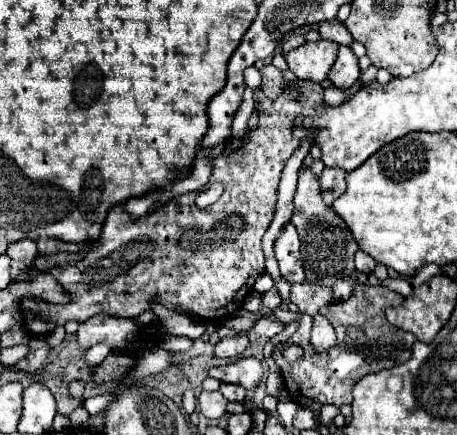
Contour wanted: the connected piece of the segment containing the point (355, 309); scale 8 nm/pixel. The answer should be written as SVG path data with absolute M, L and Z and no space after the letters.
M355 286L353 294L345 300L345 302L333 302L331 306L325 306L323 310L319 310L319 314L323 314L331 326L335 328L337 334L337 342L329 352L317 352L309 338L311 338L311 326L313 326L313 318L307 314L293 314L287 308L277 308L275 316L281 322L291 322L299 318L299 330L287 340L287 344L297 344L303 350L301 360L297 362L287 362L283 356L283 348L277 348L273 358L281 368L281 376L283 376L283 384L289 392L289 398L299 404L305 406L309 410L313 410L313 414L319 418L321 414L321 406L323 404L349 404L351 402L351 390L353 386L369 372L381 372L387 368L393 368L397 364L403 364L411 358L411 348L415 342L415 336L411 332L403 332L395 326L387 326L385 320L385 308L389 306L399 306L403 302L403 296L385 288L385 286Z

